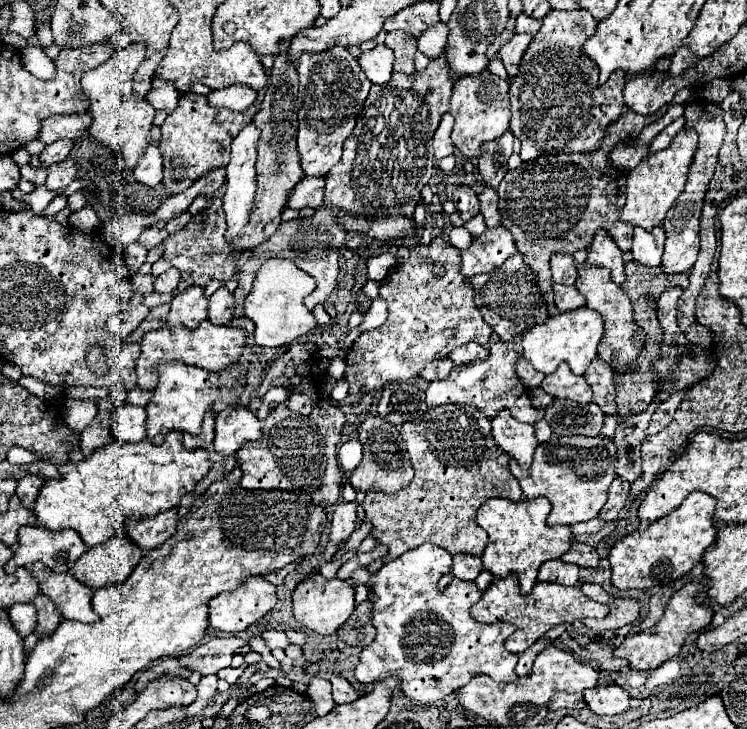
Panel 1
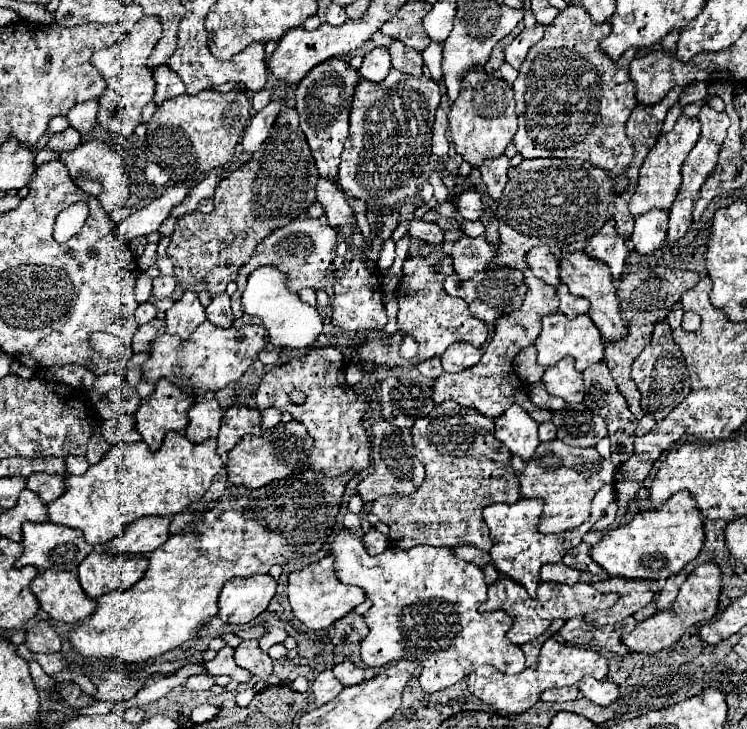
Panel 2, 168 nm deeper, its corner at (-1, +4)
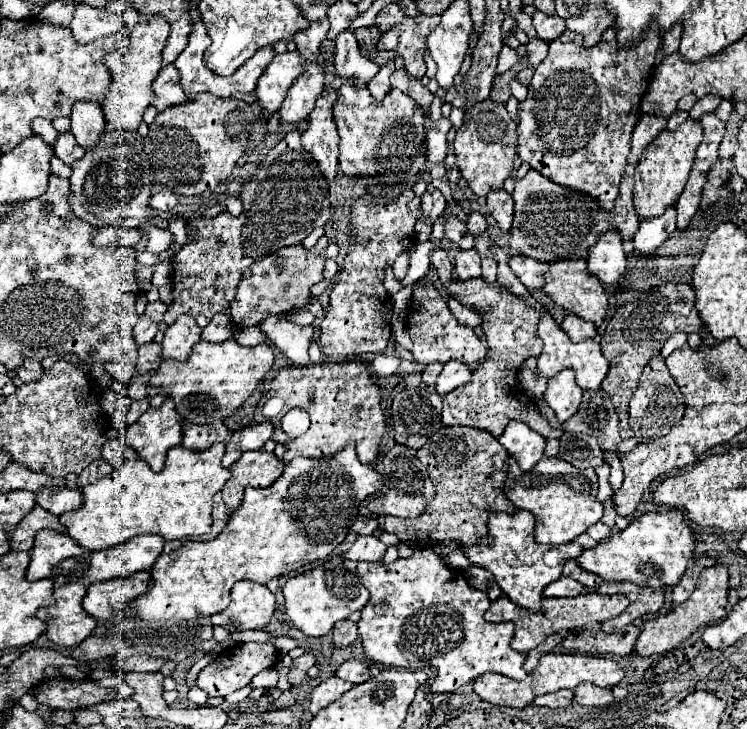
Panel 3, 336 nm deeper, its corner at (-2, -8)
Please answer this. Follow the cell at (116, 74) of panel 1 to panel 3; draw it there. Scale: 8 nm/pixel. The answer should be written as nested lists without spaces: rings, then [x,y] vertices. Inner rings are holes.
[[[141,16],[135,24],[135,30],[131,32],[129,44],[125,48],[119,48],[105,56],[105,66],[111,72],[111,86],[109,94],[103,100],[103,114],[109,124],[113,124],[119,130],[135,132],[143,120],[143,112],[153,102],[153,80],[157,78],[157,72],[163,68],[161,64],[161,50],[169,36],[169,24],[165,18],[159,16]]]

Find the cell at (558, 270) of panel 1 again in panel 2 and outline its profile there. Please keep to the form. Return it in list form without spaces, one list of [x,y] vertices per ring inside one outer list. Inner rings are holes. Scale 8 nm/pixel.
[[[549,246],[530,248],[524,258],[526,258],[526,264],[536,278],[540,278],[552,286],[560,284],[560,278],[558,278],[559,256],[552,254]]]

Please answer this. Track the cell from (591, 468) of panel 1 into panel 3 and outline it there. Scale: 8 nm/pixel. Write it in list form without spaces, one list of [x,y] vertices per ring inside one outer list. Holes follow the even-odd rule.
[[[545,456],[529,472],[523,472],[517,462],[511,460],[503,490],[517,508],[529,510],[535,516],[535,542],[539,544],[567,544],[603,516],[603,504],[597,500],[595,468],[579,470],[561,458]]]

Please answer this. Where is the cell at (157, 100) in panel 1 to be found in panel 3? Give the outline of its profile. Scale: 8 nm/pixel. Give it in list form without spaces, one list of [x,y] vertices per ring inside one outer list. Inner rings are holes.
[[[173,64],[161,68],[159,76],[153,82],[153,92],[155,92],[153,106],[157,108],[157,112],[161,112],[169,106],[183,104],[187,100],[187,96],[181,90],[181,84],[179,84],[179,72]]]

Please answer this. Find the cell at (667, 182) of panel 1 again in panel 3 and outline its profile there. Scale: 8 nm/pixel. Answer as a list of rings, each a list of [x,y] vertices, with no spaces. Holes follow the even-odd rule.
[[[695,120],[683,122],[675,132],[663,130],[655,142],[647,146],[647,150],[641,156],[641,162],[635,168],[635,190],[633,190],[633,202],[639,220],[661,216],[665,208],[675,206],[675,200],[681,196],[687,176],[691,172],[697,144],[703,140],[703,128]]]

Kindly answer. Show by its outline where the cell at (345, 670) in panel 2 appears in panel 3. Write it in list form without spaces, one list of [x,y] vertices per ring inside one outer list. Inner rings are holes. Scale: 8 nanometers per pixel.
[[[351,658],[337,668],[337,676],[343,680],[349,680],[351,684],[363,684],[369,680],[369,668],[365,662]]]

